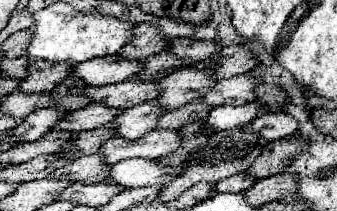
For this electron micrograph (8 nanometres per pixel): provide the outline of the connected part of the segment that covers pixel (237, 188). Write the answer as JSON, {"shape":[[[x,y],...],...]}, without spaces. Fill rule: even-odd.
{"shape":[[[236,174],[230,176],[226,180],[220,180],[218,184],[214,184],[214,192],[244,192],[248,190],[256,180],[248,174]]]}

